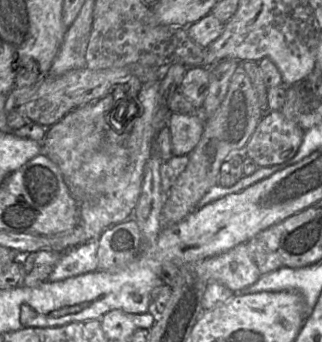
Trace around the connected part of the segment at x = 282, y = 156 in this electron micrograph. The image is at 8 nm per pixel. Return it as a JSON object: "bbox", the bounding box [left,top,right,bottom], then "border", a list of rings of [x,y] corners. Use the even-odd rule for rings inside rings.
{"bbox":[244,111,305,167],"border":[[[266,111],[249,138],[244,151],[258,167],[279,165],[290,160],[302,144],[305,131],[287,119],[281,111]]]}

